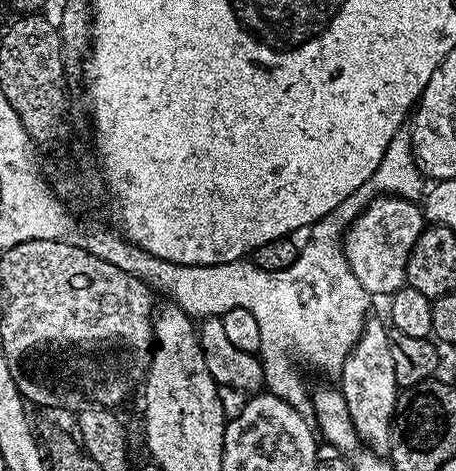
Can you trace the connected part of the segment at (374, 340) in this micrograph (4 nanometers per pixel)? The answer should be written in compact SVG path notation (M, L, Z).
M376 315L365 322L361 338L346 355L339 374L339 388L347 403L351 423L358 438L374 453L381 455L390 448L393 437L393 414L397 412L399 386L396 381L395 366L391 359L390 330L386 322L381 322Z

